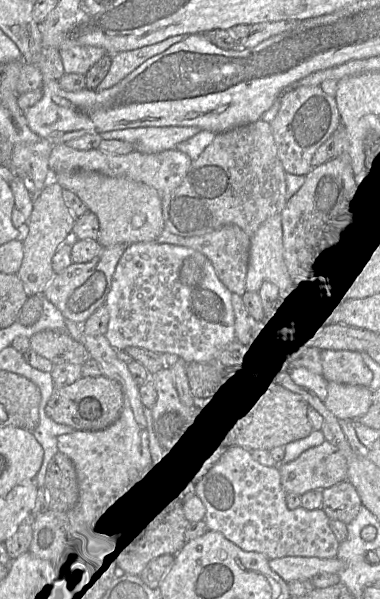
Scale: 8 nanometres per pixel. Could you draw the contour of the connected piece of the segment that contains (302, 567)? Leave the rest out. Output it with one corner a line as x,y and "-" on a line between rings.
300,556
271,559
269,565
287,583
294,580
311,580
321,573
338,574
344,567
337,557
324,559

